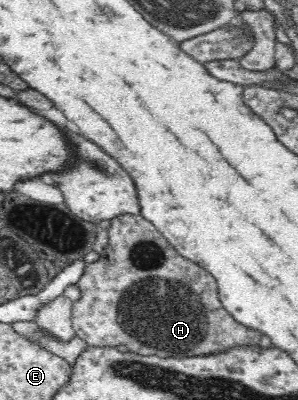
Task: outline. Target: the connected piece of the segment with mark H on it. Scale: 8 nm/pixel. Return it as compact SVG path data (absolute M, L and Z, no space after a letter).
M142 214L120 215L111 220L108 245L99 260L88 263L77 285L81 298L73 303L75 335L88 345L116 348L125 345L128 352L163 358L186 358L220 353L238 345L258 345L261 334L234 321L222 305L217 282L210 272L178 253L158 228Z

